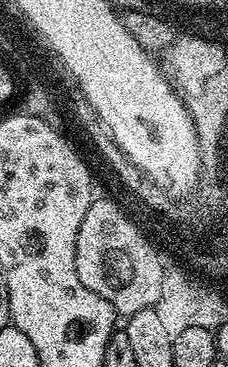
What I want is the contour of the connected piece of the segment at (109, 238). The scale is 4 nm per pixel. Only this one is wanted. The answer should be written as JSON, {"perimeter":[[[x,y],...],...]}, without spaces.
{"perimeter":[[[93,199],[90,210],[86,210],[86,218],[75,225],[74,266],[86,290],[94,290],[98,298],[106,298],[121,317],[127,318],[138,310],[156,307],[166,264],[160,261],[151,242],[127,216],[128,212],[115,199],[107,199]]]}

